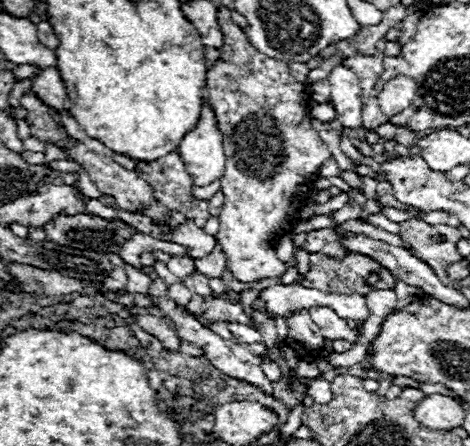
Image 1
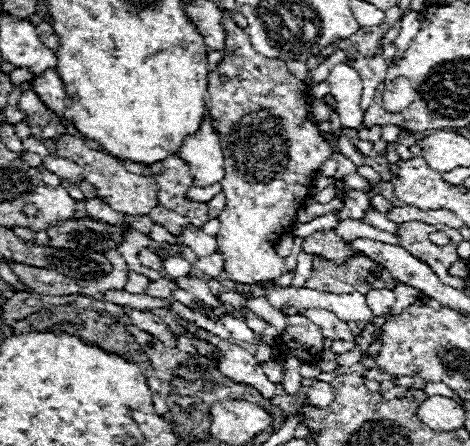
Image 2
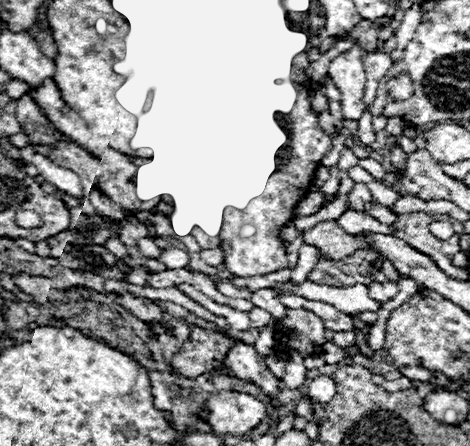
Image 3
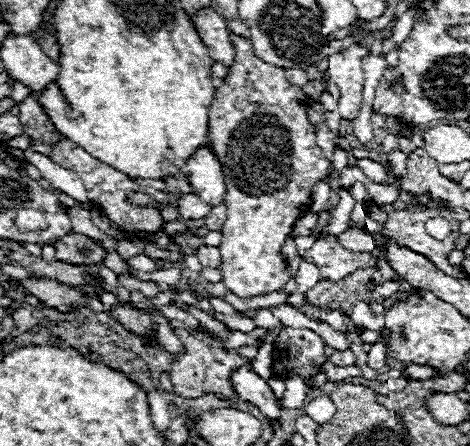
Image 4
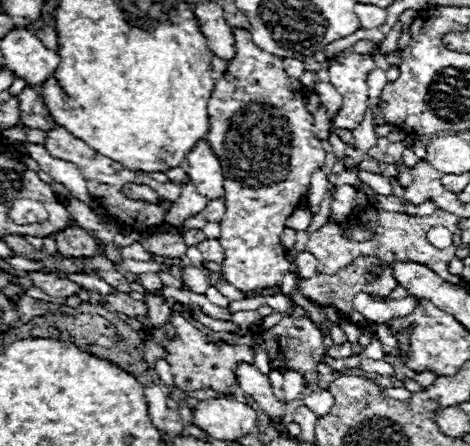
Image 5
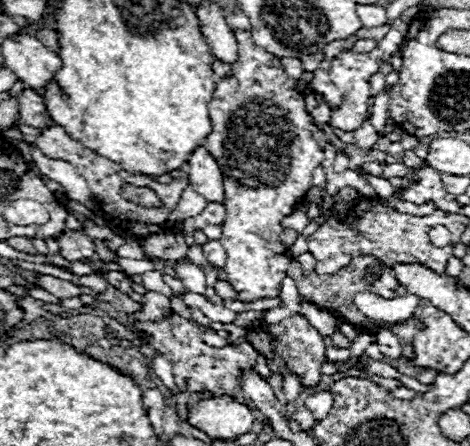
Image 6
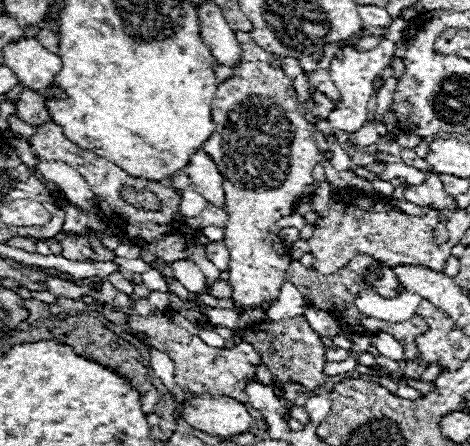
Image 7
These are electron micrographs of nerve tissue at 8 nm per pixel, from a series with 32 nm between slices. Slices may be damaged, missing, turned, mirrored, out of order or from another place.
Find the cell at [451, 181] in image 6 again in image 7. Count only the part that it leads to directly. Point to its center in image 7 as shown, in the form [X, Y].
[454, 186]

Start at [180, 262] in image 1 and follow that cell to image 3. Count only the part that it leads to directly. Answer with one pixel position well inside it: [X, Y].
[176, 260]

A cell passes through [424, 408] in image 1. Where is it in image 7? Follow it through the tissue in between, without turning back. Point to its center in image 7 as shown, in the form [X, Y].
[458, 427]

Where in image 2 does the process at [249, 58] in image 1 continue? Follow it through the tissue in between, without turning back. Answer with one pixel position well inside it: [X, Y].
[272, 148]

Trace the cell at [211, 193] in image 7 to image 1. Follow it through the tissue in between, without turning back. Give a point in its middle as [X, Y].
[202, 150]

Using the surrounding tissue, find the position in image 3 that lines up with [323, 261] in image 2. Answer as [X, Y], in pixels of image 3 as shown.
[325, 253]

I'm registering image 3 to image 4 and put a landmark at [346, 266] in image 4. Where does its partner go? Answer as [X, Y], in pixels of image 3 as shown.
[346, 249]

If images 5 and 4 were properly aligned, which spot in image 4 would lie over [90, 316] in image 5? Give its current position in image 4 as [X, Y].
[92, 325]

